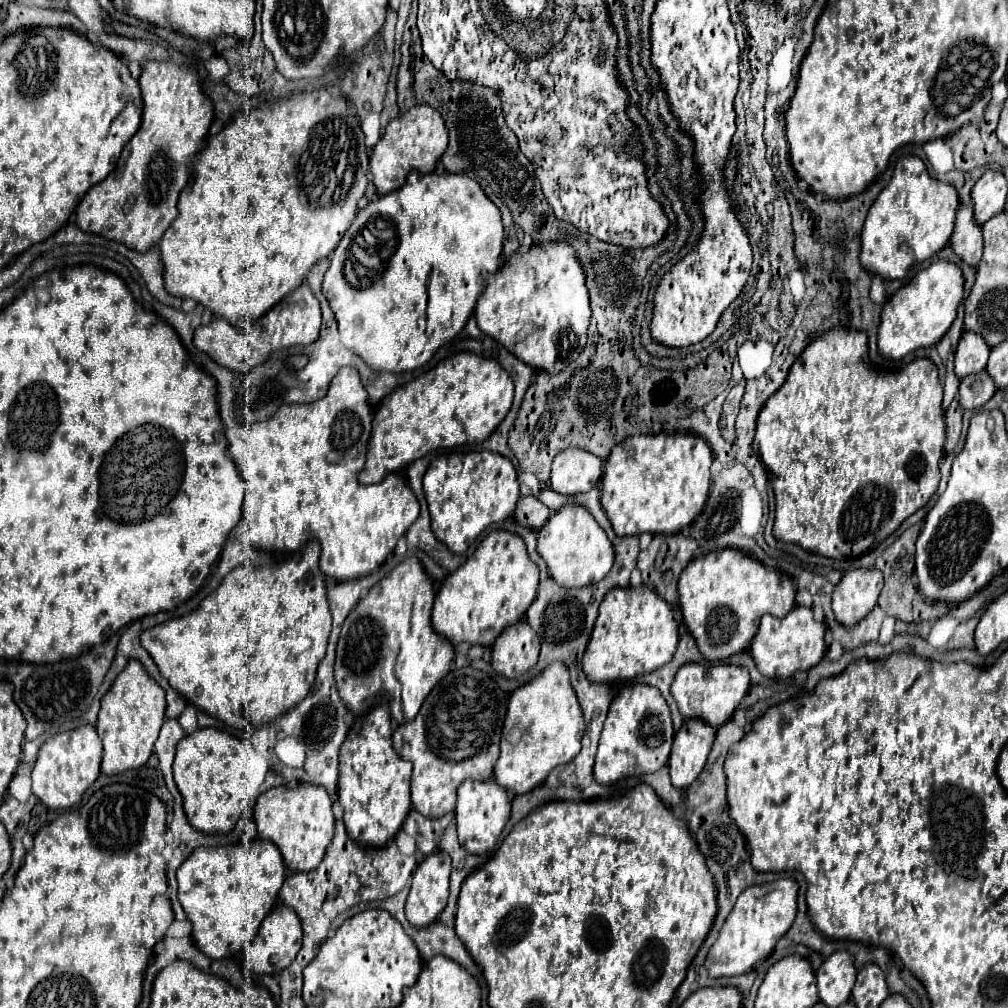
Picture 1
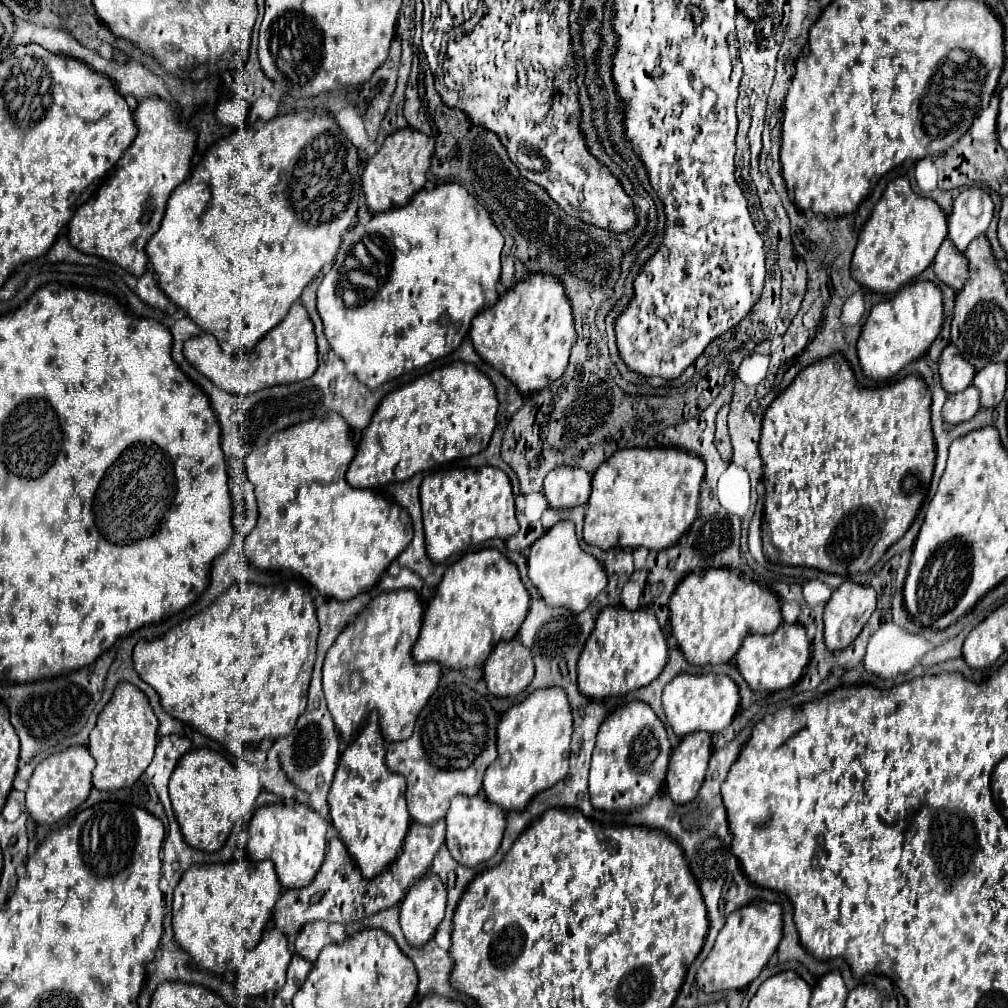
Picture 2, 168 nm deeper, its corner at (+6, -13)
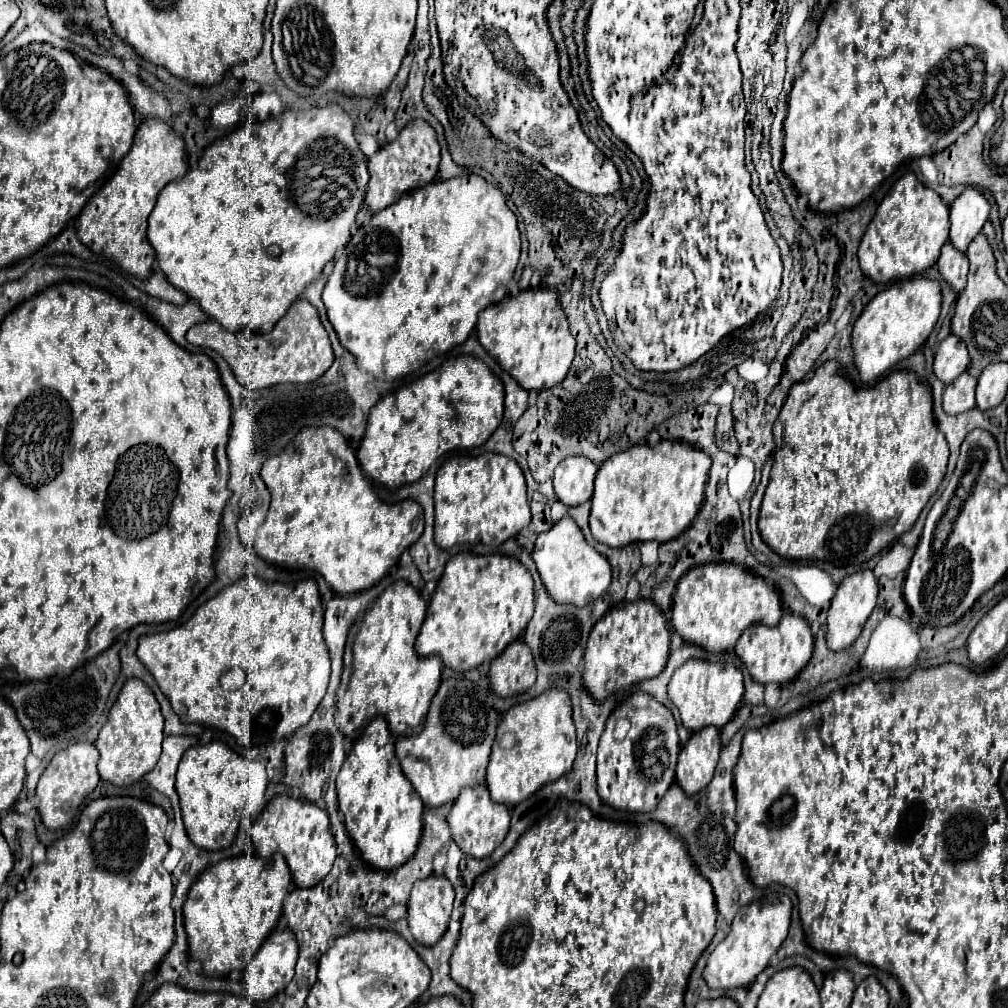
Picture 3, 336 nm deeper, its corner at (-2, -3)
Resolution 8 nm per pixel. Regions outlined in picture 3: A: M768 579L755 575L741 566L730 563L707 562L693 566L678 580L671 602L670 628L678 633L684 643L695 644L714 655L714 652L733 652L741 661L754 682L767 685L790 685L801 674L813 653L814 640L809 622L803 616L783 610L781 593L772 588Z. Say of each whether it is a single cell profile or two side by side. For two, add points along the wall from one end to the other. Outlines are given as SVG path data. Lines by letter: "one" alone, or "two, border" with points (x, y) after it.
A: two, border (784, 612), (775, 625), (770, 626), (762, 623), (749, 625), (739, 635), (732, 651)

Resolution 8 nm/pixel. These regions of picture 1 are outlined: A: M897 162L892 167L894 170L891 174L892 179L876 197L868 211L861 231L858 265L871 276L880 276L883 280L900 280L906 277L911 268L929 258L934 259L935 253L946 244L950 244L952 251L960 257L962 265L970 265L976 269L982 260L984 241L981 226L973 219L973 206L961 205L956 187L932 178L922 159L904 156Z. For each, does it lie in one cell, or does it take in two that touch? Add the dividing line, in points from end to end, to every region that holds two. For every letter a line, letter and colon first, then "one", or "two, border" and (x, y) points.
A: two, border (961, 205), (955, 212), (954, 224), (948, 240), (949, 243)

